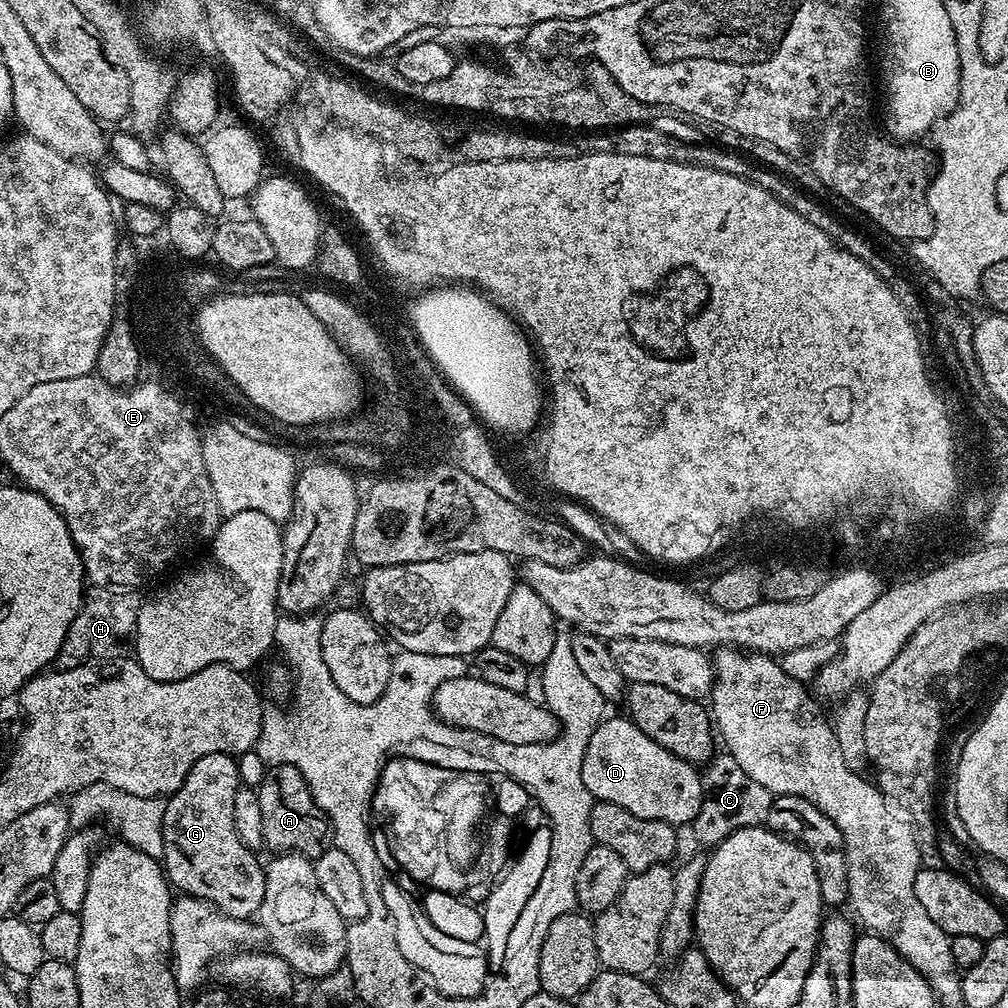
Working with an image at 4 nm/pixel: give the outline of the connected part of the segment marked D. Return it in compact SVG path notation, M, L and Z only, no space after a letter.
M611 716L596 725L582 758L582 782L586 782L586 790L590 790L593 801L622 806L622 810L630 810L630 814L638 814L638 818L661 820L673 826L691 825L704 797L704 781L697 765L688 763L654 742L632 719Z

